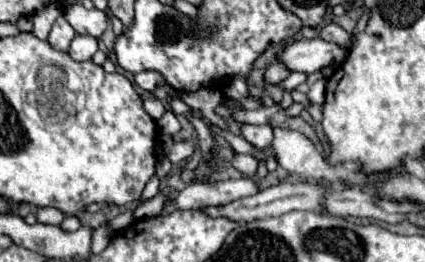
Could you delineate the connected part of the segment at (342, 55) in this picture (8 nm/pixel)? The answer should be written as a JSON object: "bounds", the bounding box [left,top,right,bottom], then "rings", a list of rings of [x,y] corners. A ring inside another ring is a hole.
{"bounds":[281,38,349,72],"rings":[[[321,38],[297,40],[285,46],[281,62],[287,64],[293,72],[317,72],[333,62],[343,62],[349,56],[349,48],[343,48],[335,42],[325,42]]]}

